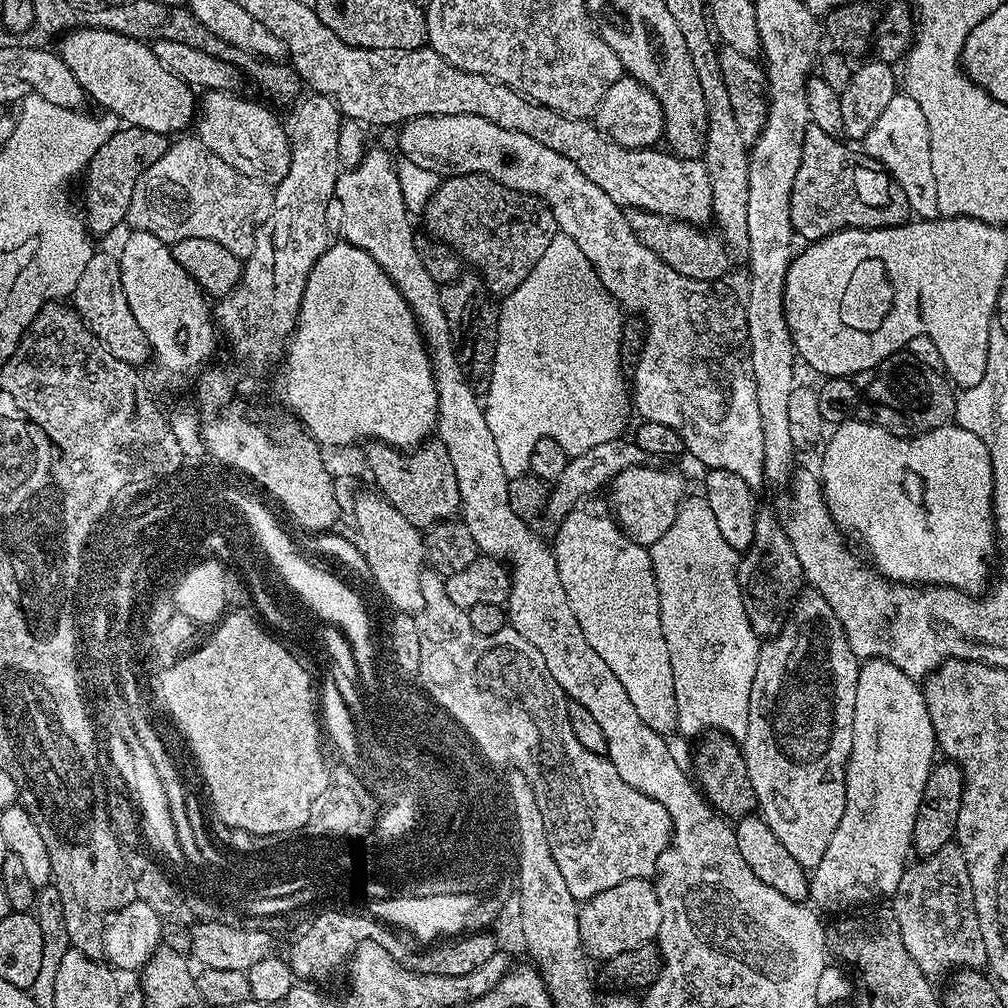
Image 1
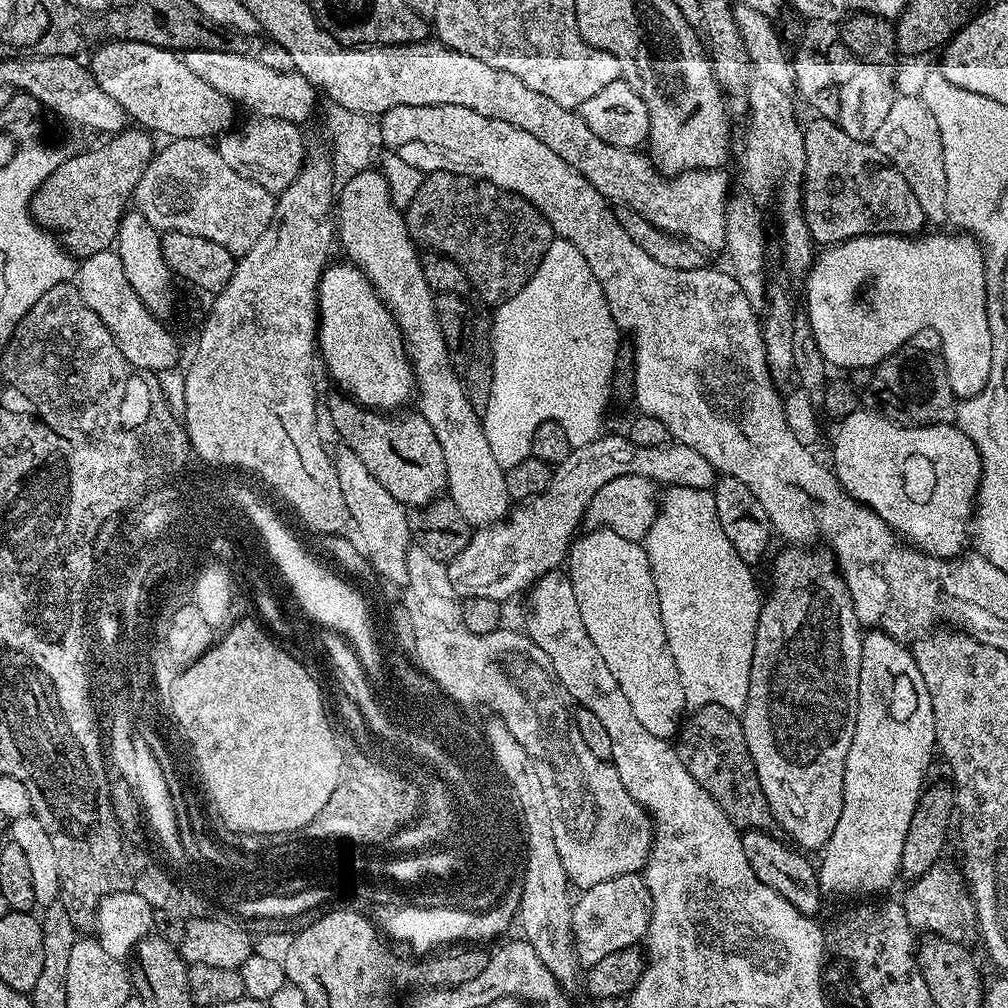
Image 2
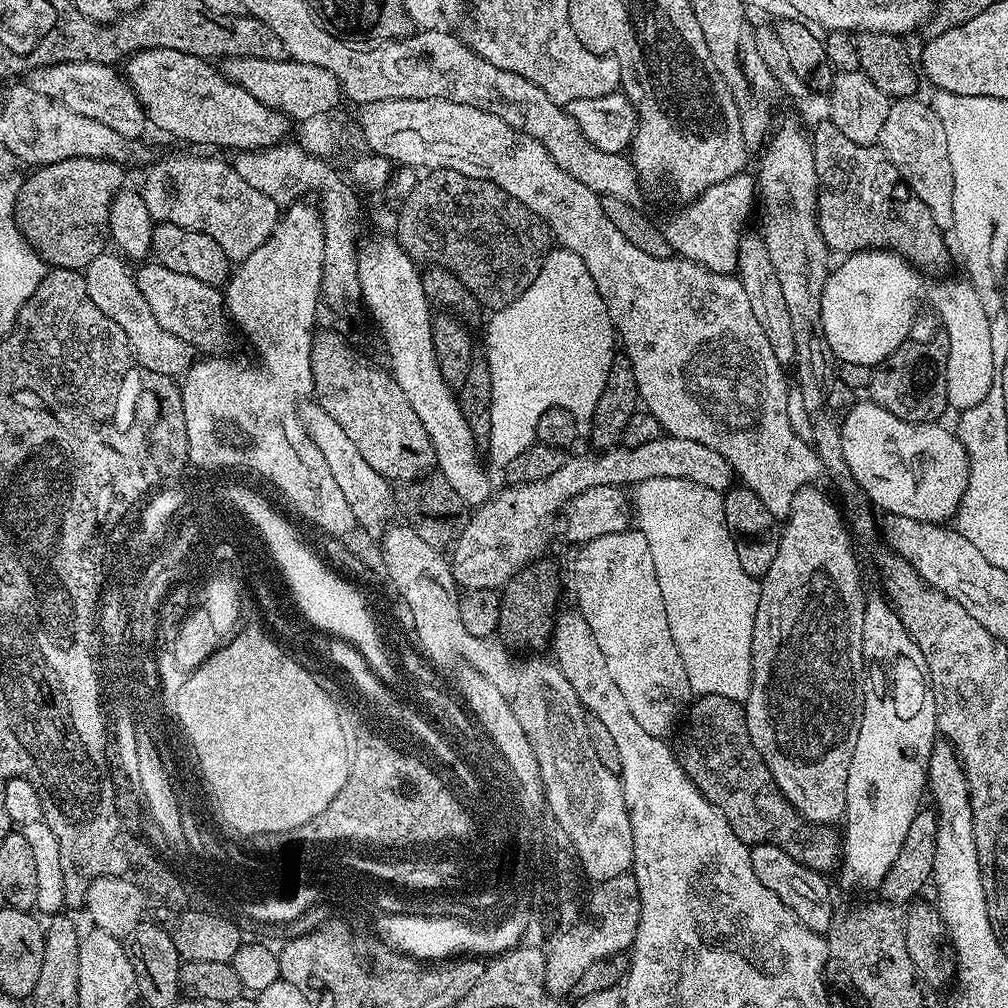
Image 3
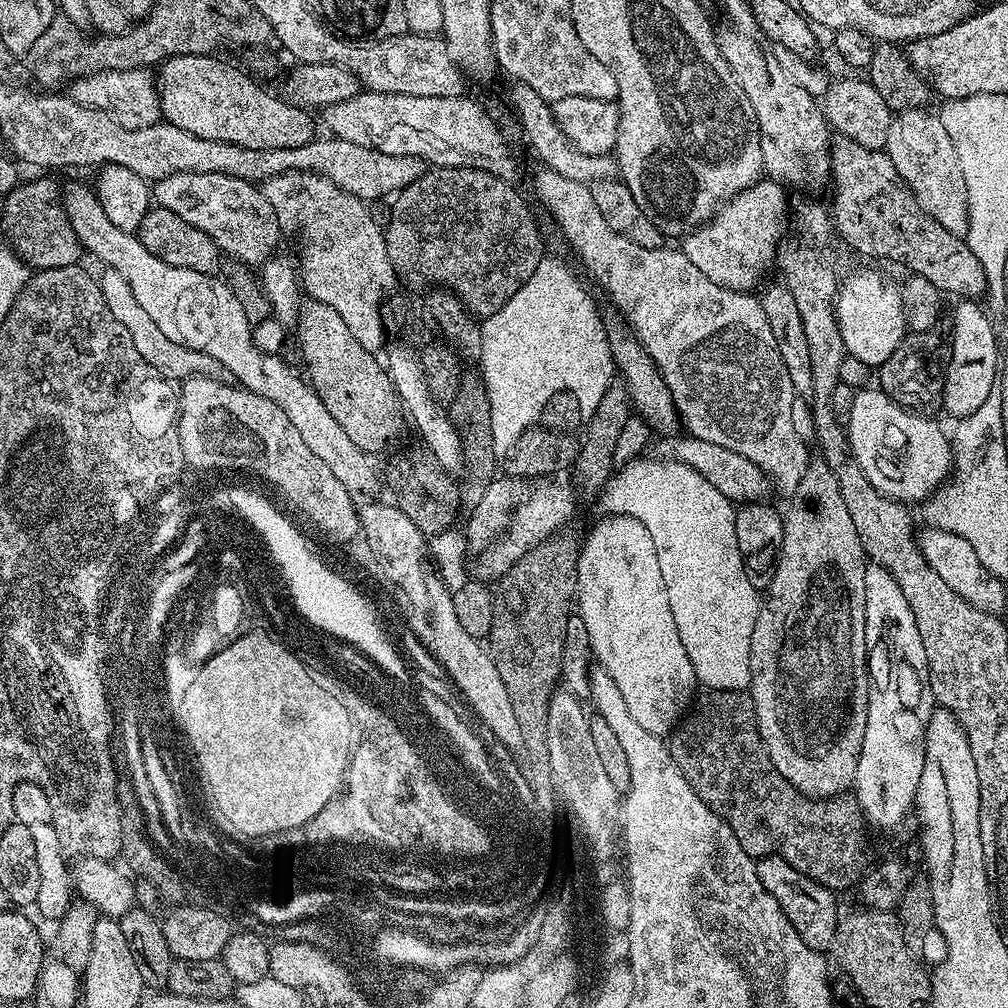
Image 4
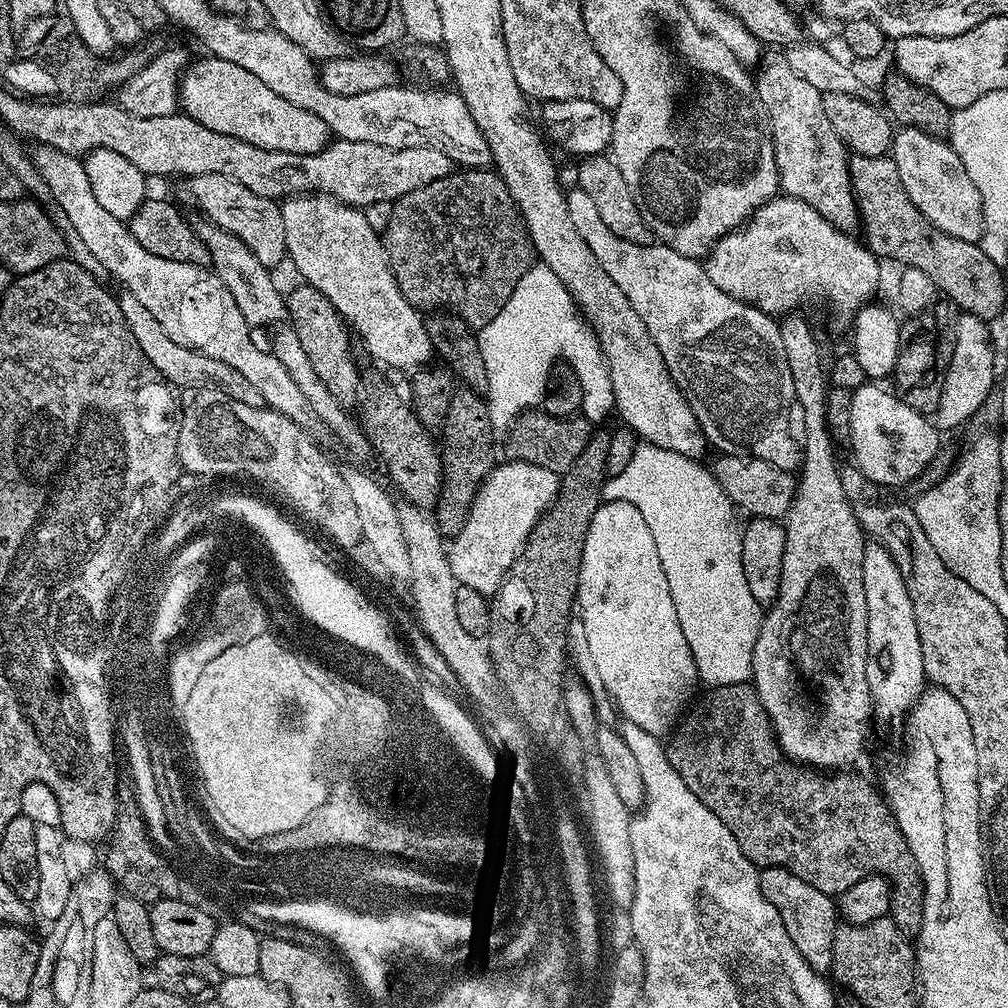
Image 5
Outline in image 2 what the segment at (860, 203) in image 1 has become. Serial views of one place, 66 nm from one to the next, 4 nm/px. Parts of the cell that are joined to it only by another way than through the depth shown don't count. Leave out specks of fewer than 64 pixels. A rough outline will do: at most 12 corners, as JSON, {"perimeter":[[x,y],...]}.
{"perimeter":[[804,128],[813,241],[911,236],[926,221],[876,145]]}

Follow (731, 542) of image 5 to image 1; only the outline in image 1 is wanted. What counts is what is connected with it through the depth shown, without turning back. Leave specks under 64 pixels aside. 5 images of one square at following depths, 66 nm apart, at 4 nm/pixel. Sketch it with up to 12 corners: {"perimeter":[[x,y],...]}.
{"perimeter":[[707,499],[650,549],[676,728],[740,742],[762,640]]}

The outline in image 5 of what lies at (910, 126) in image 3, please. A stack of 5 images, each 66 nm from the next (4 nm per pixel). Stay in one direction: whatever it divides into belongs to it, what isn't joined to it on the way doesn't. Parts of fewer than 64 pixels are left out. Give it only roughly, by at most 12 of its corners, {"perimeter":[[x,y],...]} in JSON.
{"perimeter":[[901,127],[890,155],[910,202],[971,244],[982,198],[947,139]]}

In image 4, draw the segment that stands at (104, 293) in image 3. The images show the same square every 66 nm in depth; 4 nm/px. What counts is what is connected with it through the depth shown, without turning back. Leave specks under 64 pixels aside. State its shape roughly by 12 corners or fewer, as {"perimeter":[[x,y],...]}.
{"perimeter":[[118,270],[98,276],[138,354],[169,382],[209,376],[233,383],[230,370],[158,330]]}

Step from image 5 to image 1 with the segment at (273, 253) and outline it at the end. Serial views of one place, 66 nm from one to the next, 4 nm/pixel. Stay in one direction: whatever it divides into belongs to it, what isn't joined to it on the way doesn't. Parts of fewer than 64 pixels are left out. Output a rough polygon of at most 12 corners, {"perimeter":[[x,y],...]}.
{"perimeter":[[195,135],[138,178],[127,223],[246,258],[273,185]]}

